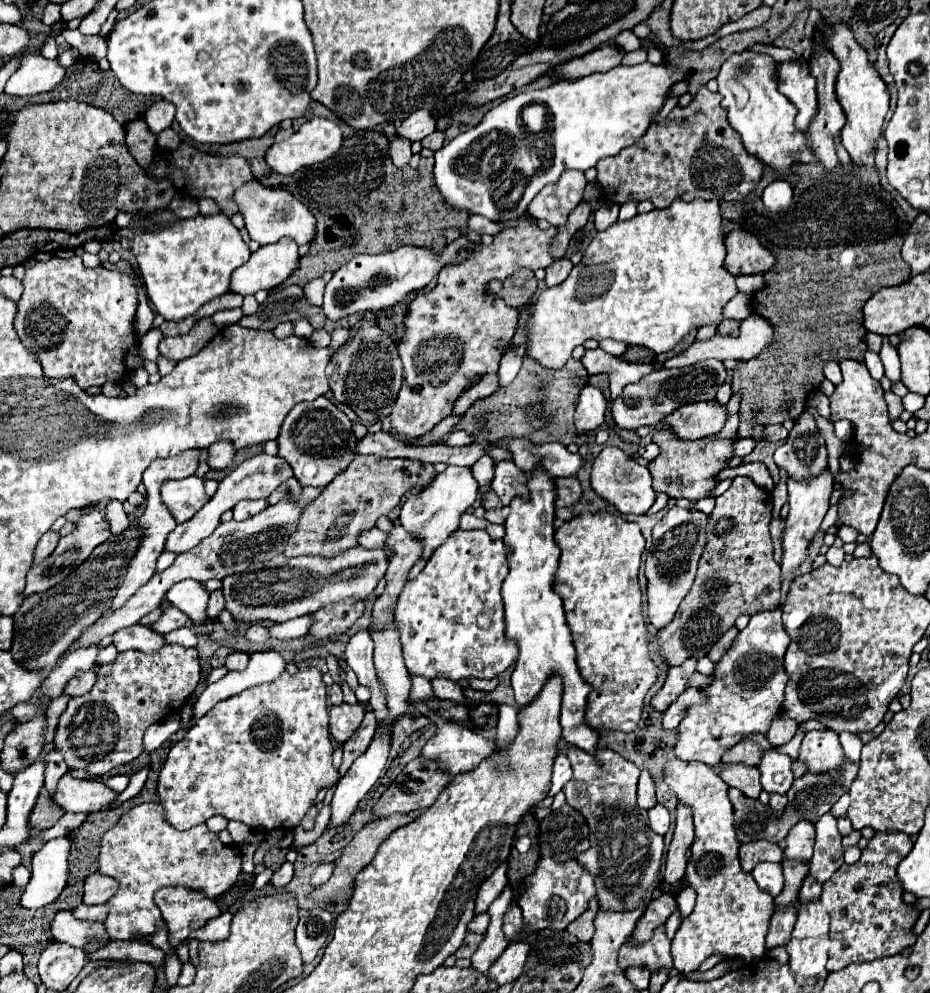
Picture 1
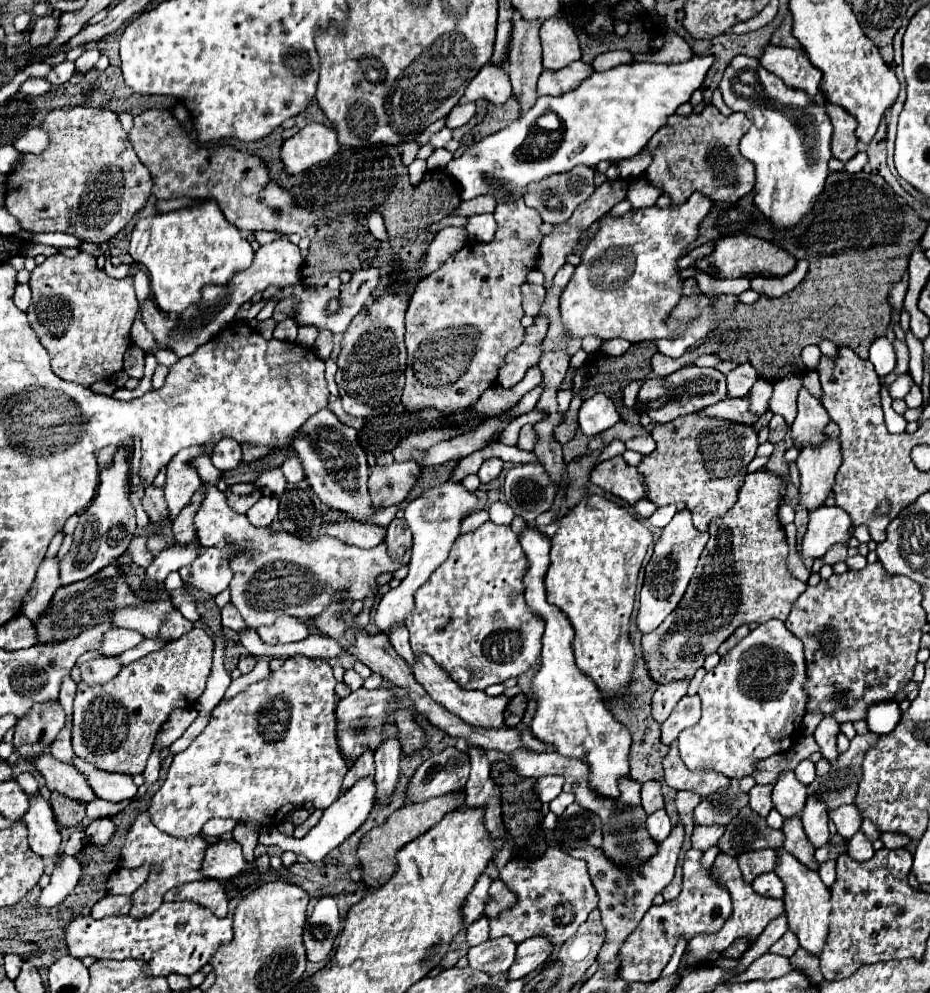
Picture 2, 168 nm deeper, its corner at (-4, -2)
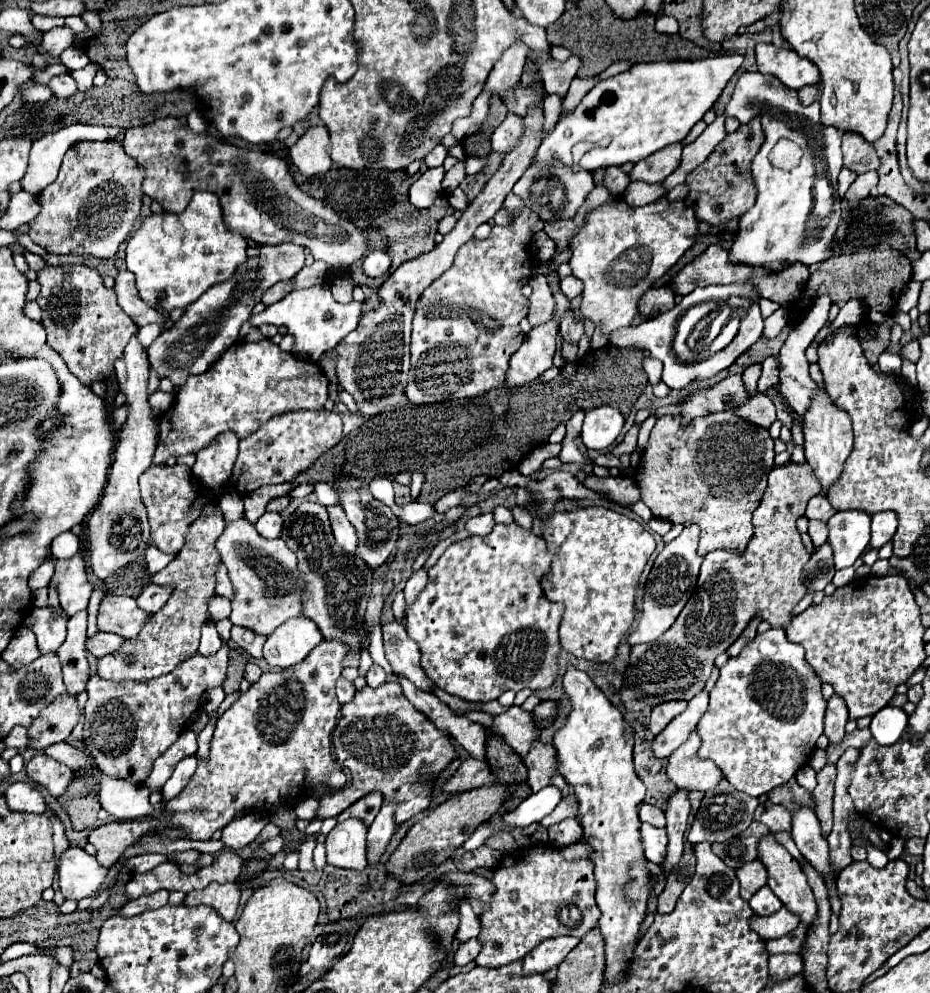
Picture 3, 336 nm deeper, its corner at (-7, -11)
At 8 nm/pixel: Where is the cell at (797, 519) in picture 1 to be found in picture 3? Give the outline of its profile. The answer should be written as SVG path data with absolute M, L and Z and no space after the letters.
M819 390L819 394L813 398L813 404L807 410L807 414L803 416L803 420L805 420L805 424L803 424L805 458L807 458L807 464L815 470L815 476L821 482L821 492L827 494L831 484L835 484L835 480L841 476L845 460L847 460L847 456L851 454L851 448L853 448L851 420L843 410L839 410L831 402L831 398L825 394L825 390Z

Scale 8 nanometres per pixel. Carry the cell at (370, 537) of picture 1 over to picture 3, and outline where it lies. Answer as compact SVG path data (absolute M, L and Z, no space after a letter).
M335 504L335 506L327 506L327 512L329 512L329 522L331 522L333 536L335 536L337 544L343 550L347 550L349 554L355 554L359 540L357 540L355 528L347 522L347 516L343 514L343 508L339 504Z

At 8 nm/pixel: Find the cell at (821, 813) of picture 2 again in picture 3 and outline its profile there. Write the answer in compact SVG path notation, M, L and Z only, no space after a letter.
M827 764L821 772L817 772L817 788L813 790L813 800L815 800L815 814L821 822L823 836L833 828L833 782L835 782L835 766Z

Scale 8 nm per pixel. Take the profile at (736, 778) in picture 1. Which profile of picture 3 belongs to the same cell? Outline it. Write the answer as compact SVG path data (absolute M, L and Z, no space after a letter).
M769 800L757 806L755 820L763 822L771 832L791 830L791 814L787 814L787 810L783 810L779 804L771 804Z

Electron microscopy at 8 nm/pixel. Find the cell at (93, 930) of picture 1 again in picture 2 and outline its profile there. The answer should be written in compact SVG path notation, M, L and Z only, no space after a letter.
M176 901L176 903L162 903L158 911L152 915L134 919L130 915L110 915L104 919L92 919L92 917L76 917L66 927L66 943L72 957L86 957L92 955L96 959L142 959L146 963L144 971L150 977L168 977L172 973L190 977L198 973L214 955L218 945L232 941L232 919L230 917L216 917L210 909L192 903L192 901Z

